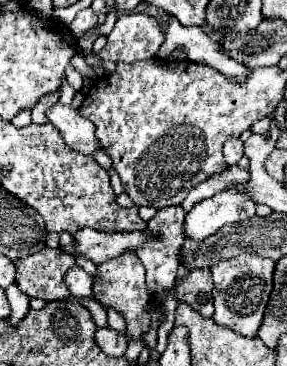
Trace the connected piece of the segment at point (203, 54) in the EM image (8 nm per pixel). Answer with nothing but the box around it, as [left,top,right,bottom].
[158,18,248,80]

